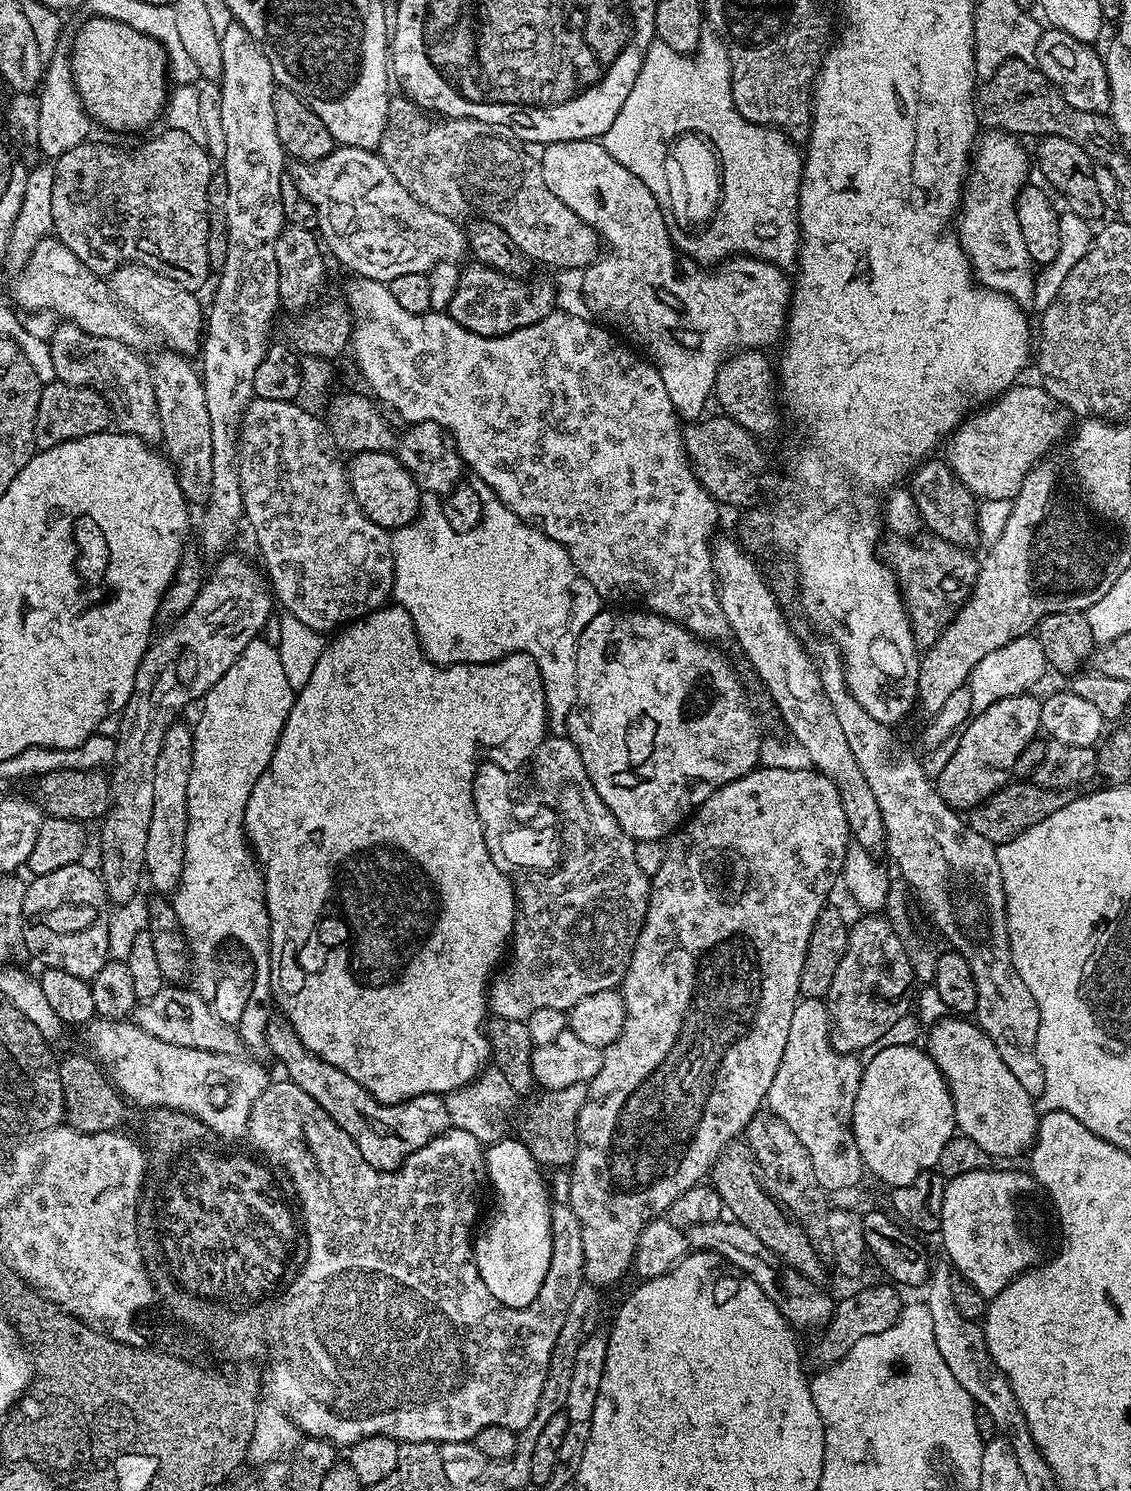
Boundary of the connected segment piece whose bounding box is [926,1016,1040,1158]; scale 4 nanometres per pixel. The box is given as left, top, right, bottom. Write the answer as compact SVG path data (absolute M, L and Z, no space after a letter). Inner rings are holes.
M946 1016L929 1029L926 1051L934 1058L935 1064L942 1070L951 1090L952 1101L955 1102L955 1120L959 1133L978 1143L982 1150L986 1150L989 1156L1014 1156L1027 1151L1036 1139L1037 1126L1039 1124L1039 1111L1034 1103L1034 1098L1024 1090L1018 1078L1007 1069L998 1054L994 1042L980 1028L979 1024L968 1018L960 1016Z

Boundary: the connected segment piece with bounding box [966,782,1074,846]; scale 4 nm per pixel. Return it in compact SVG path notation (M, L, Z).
M1009 782L990 799L983 800L971 809L966 819L974 834L982 834L982 838L999 846L1018 838L1018 834L1022 834L1030 826L1038 826L1042 818L1050 818L1050 814L1062 810L1062 806L1066 806L1072 799L1074 792L1070 788L1044 788L1035 782Z

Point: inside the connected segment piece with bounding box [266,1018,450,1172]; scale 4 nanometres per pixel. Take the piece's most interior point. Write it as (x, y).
(386, 1134)

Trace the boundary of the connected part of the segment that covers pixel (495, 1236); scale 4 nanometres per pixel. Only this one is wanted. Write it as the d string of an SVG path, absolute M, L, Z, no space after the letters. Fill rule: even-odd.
M501 1138L495 1143L489 1143L484 1154L484 1170L491 1191L492 1188L496 1191L496 1209L488 1221L483 1221L482 1231L475 1237L472 1257L476 1259L482 1282L486 1282L486 1290L490 1290L490 1294L494 1294L498 1302L511 1308L525 1308L541 1299L540 1291L543 1290L544 1283L549 1283L552 1270L552 1208L549 1185L545 1174L543 1176L540 1173L543 1172L541 1165L537 1164L528 1147L519 1138Z

